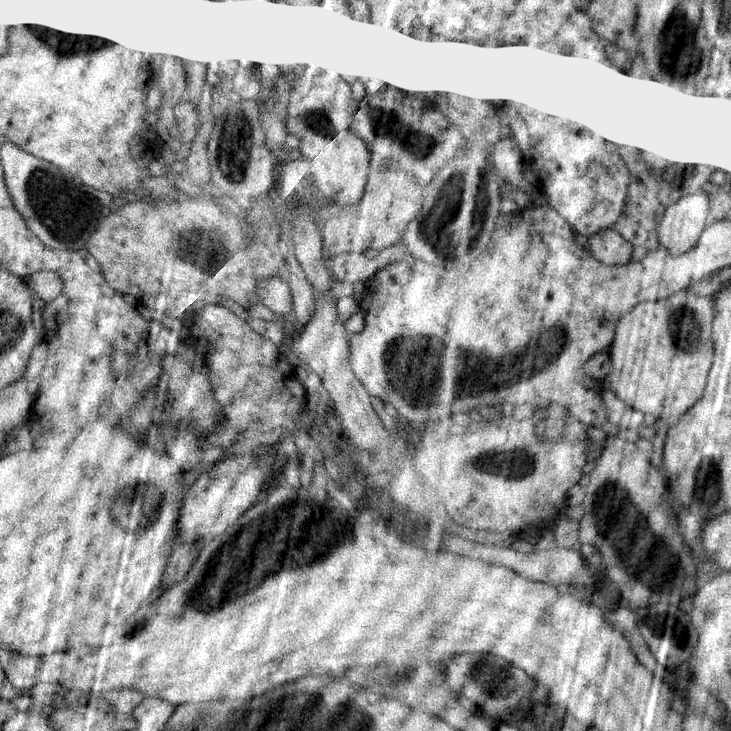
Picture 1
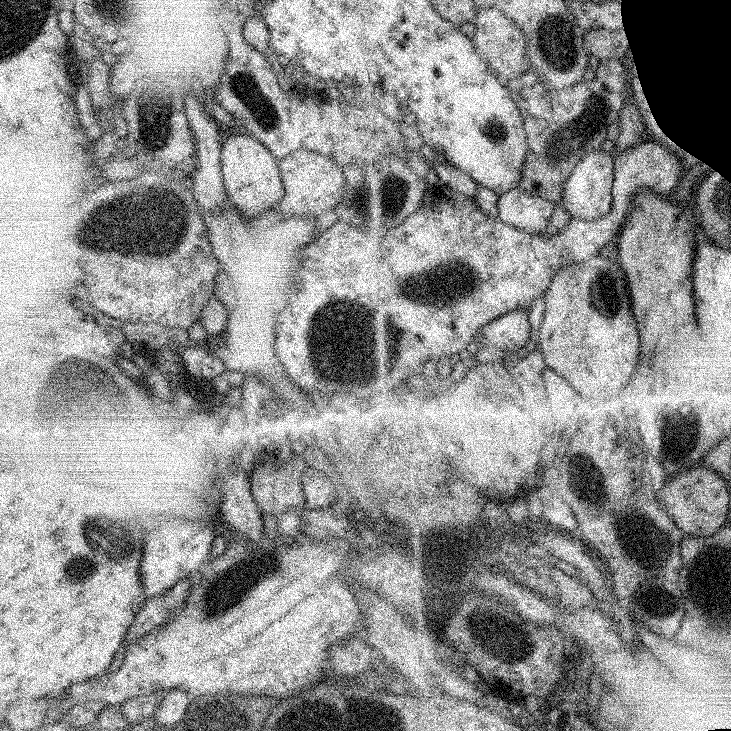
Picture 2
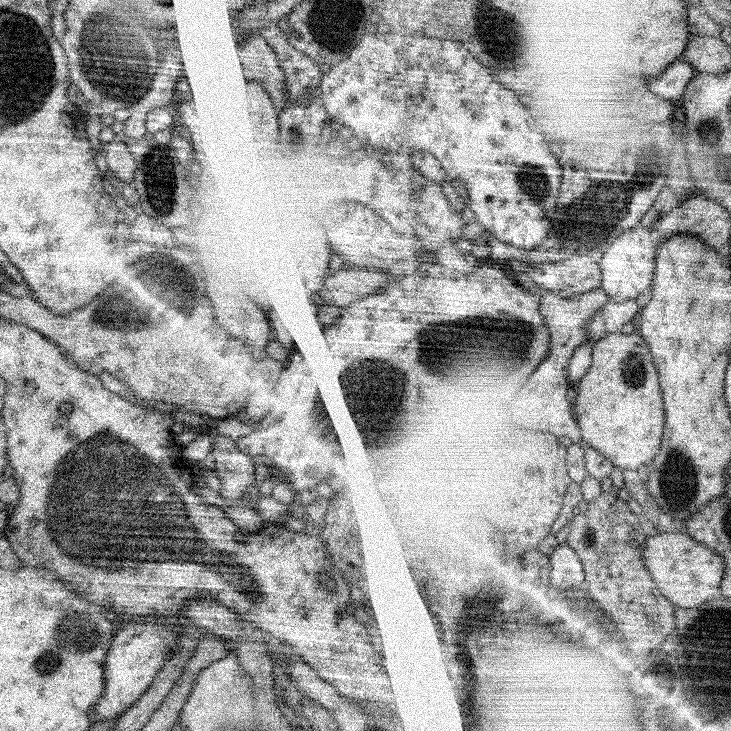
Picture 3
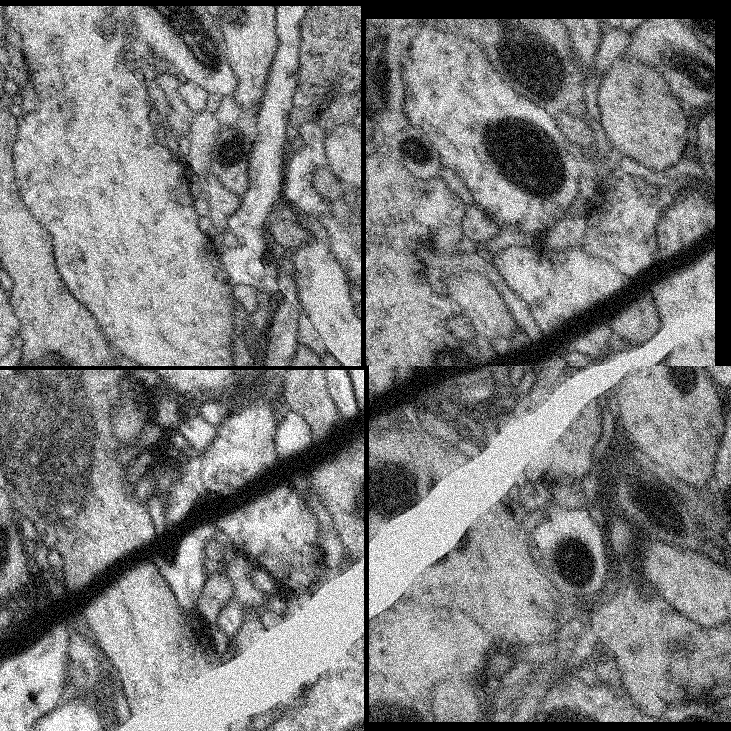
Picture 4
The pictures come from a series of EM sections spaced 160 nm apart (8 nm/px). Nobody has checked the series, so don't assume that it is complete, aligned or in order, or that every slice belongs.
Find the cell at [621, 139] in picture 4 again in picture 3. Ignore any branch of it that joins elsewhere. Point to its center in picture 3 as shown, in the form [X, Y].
[645, 26]

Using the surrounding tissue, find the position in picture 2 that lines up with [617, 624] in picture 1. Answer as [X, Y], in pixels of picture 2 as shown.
[606, 595]

